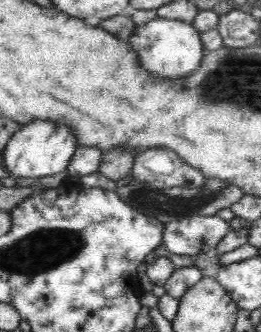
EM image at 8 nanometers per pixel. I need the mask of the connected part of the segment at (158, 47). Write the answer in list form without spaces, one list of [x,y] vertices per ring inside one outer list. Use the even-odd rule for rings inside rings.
[[[160,17],[137,25],[128,42],[144,69],[166,79],[178,79],[196,71],[205,51],[201,34],[191,23]]]

